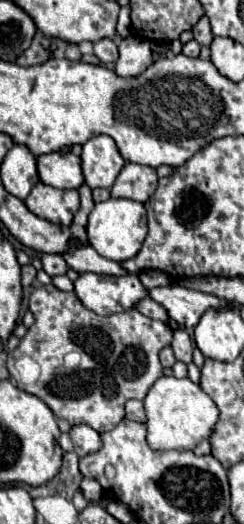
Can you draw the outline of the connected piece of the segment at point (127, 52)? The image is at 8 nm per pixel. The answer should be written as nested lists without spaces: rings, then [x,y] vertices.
[[[130,35],[118,43],[118,49],[120,49],[120,57],[116,61],[114,71],[120,77],[136,77],[144,73],[148,65],[152,65],[150,43],[144,39]]]

